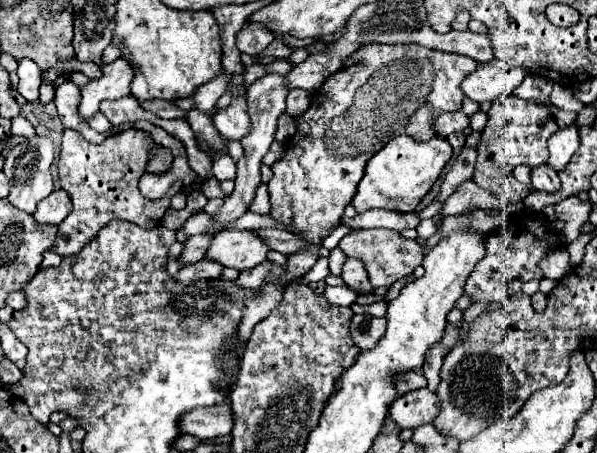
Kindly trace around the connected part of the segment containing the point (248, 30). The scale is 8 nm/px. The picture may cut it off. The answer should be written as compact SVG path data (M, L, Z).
M244 24L236 36L236 46L240 52L250 54L252 58L258 56L270 42L274 40L272 32L262 24Z

